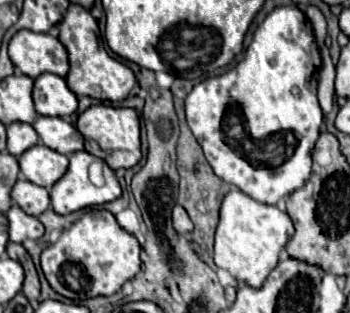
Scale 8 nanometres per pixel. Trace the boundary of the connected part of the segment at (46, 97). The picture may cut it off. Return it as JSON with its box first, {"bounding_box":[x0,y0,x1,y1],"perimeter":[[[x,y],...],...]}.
{"bounding_box":[34,73,78,117],"perimeter":[[[42,73],[34,79],[34,105],[38,115],[66,117],[78,109],[76,95],[68,89],[66,81],[52,73]]]}

